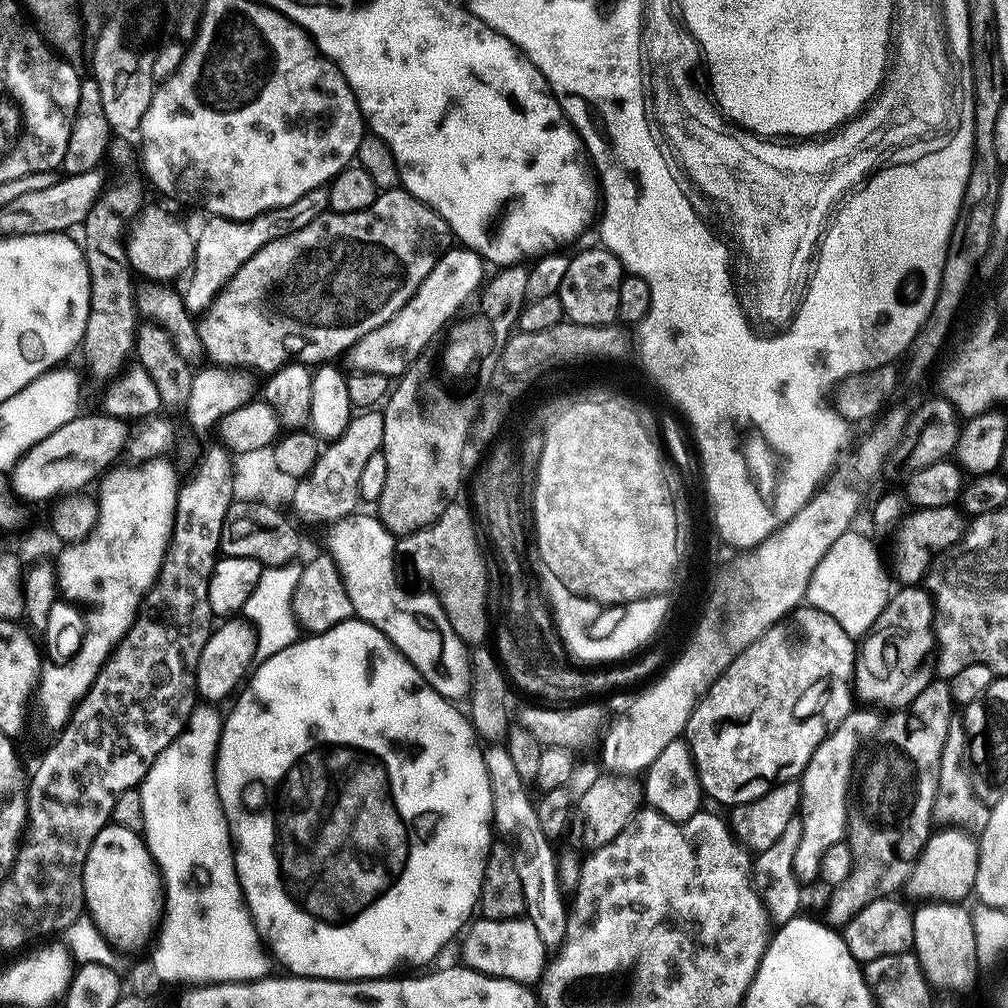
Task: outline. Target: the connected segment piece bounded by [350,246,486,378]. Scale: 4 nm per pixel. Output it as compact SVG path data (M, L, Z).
M463 246L449 247L441 255L434 270L426 274L414 298L410 298L410 302L406 302L406 306L402 306L402 310L398 310L398 314L390 318L390 322L378 326L378 330L372 330L351 348L350 357L356 363L353 365L365 372L377 372L389 378L403 376L408 371L409 364L425 351L424 347L440 331L441 335L449 327L450 321L457 315L455 312L472 295L472 299L477 295L478 289L486 280L484 268L486 269L486 264L480 253Z

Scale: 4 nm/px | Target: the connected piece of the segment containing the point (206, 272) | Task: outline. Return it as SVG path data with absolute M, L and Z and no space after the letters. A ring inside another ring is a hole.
M327 187L310 190L298 202L285 208L277 208L275 212L265 212L263 216L256 216L252 220L230 220L224 216L212 216L208 222L197 231L195 241L196 250L193 267L190 274L192 282L190 290L185 291L185 304L189 311L203 311L228 285L237 274L241 266L269 240L275 240L281 231L280 220L289 220L292 228L306 226L306 222L314 216L321 216L328 208Z

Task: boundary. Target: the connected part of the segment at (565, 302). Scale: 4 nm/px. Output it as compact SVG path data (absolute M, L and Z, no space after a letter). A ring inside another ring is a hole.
M584 248L569 259L566 278L559 290L562 310L569 321L586 326L615 325L618 320L618 286L624 280L626 269L609 248Z

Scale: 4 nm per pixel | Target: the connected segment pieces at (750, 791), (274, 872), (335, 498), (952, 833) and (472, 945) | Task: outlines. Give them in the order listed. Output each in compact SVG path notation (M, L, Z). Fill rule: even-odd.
M811 606L796 607L785 618L770 626L762 634L762 638L753 640L750 646L746 646L746 650L742 650L742 654L738 654L738 658L734 658L726 666L722 675L700 697L700 701L696 703L696 708L688 719L686 743L689 751L692 752L692 761L696 764L696 773L700 779L703 795L707 799L709 796L710 799L717 800L720 804L728 804L727 806L749 804L751 800L762 798L762 794L766 794L775 784L785 784L788 780L796 780L803 776L804 768L810 762L814 750L818 750L818 746L828 735L830 729L838 727L848 717L848 713L853 711L857 651L857 641L848 636L846 630L842 630L842 626L838 626L838 622L834 622L834 618L830 618L830 614Z
M359 618L343 620L341 624L325 632L317 632L305 635L303 638L297 638L292 644L286 646L285 649L279 650L272 657L259 661L251 669L246 683L239 689L235 700L236 705L229 710L228 716L226 712L226 715L223 717L220 729L220 743L216 745L214 753L214 791L216 791L220 799L222 820L223 823L228 825L228 835L231 843L234 845L234 863L236 865L238 887L246 905L247 915L248 913L252 915L250 923L255 935L260 937L263 947L271 953L275 963L279 967L281 964L284 967L281 969L287 970L291 975L313 976L323 980L374 980L377 978L388 978L395 973L392 972L395 968L400 968L403 964L430 963L456 935L456 939L461 935L462 929L473 919L480 899L480 887L484 881L484 867L488 861L490 841L493 839L491 836L492 834L494 835L490 778L487 776L484 751L481 745L476 745L478 733L472 727L471 719L465 713L463 716L456 709L459 707L453 701L446 700L442 694L438 694L433 690L426 682L426 678L422 678L419 670L377 628L370 626L365 620Z
M364 410L359 414L353 415L347 427L335 439L328 444L319 453L316 464L313 465L312 471L303 479L295 481L295 488L292 491L290 507L296 511L295 519L297 521L305 520L308 524L331 525L333 522L340 520L344 516L351 516L357 511L356 504L360 500L360 479L362 470L366 467L366 462L370 454L381 451L384 446L384 414L380 410Z
M944 826L939 830L933 831L929 835L926 846L916 860L916 865L912 867L912 873L908 875L906 892L909 892L912 896L918 896L918 900L922 902L930 902L933 900L938 902L967 901L967 896L969 895L971 897L973 895L976 886L976 875L978 874L980 850L977 837L971 831L959 826Z
M528 918L515 920L473 919L463 933L463 940L464 945L460 948L461 954L464 955L463 963L476 972L485 972L487 976L501 976L507 980L516 980L523 985L539 981L544 974L546 947L542 938L539 937L538 930Z

